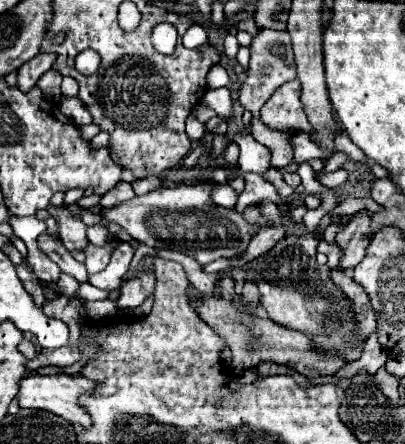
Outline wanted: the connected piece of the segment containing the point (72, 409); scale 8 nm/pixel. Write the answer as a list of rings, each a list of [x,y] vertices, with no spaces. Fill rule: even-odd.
[[[34,374],[34,376],[26,376],[20,384],[20,392],[18,392],[18,402],[20,408],[36,408],[36,410],[48,410],[52,414],[62,416],[64,420],[68,420],[70,424],[82,424],[84,428],[92,428],[92,420],[90,414],[84,406],[78,404],[82,394],[88,394],[96,388],[96,382],[84,378],[82,374]]]

